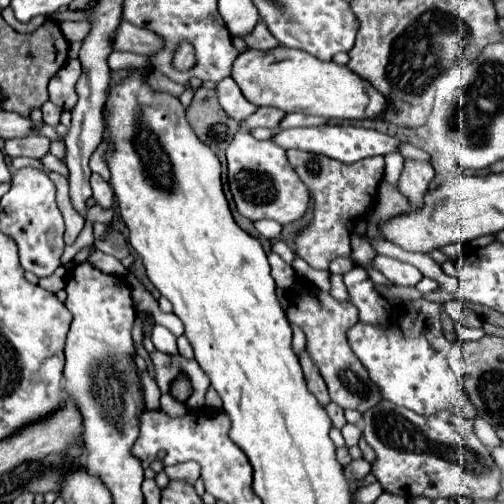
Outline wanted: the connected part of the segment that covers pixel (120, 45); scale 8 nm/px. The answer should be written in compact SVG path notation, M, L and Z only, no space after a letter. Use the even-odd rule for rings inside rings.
M123 22L119 24L119 32L115 32L113 50L149 56L149 54L155 54L161 46L163 46L163 40L159 40L157 34L143 30L139 26L131 26L129 22Z

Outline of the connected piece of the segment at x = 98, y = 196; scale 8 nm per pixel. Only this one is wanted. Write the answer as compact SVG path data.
M99 174L91 176L91 188L93 188L93 198L97 200L99 206L103 208L113 206L113 188Z

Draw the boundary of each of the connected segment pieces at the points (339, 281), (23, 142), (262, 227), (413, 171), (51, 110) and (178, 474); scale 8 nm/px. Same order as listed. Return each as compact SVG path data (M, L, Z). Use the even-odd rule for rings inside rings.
M331 274L331 294L339 300L347 300L349 302L349 294L347 294L347 288L343 284L343 278L337 276L337 274Z
M31 134L25 138L13 138L13 140L7 140L3 152L7 152L7 156L11 158L17 158L17 156L43 158L49 152L49 140L39 134Z
M257 220L255 222L255 228L267 240L273 240L273 238L277 238L281 234L281 224L275 222L275 220Z
M405 160L405 168L399 178L397 188L403 192L403 196L407 196L413 210L423 206L423 196L427 194L431 180L433 180L433 166L431 164Z
M45 102L41 106L41 110L43 110L43 122L45 124L49 124L49 126L57 126L59 124L59 116L61 116L61 108L59 106L55 106L53 102Z
M187 462L187 464L177 464L177 466L167 466L165 474L169 480L183 480L187 484L195 484L199 478L199 464Z

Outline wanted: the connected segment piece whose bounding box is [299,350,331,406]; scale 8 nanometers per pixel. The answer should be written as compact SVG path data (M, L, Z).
M303 350L299 354L299 360L301 360L301 366L303 366L303 372L305 372L305 380L307 380L307 388L317 396L319 404L321 406L327 406L331 400L329 400L329 394L327 394L327 384L319 372L319 368L315 368L311 356L307 354L307 350Z

